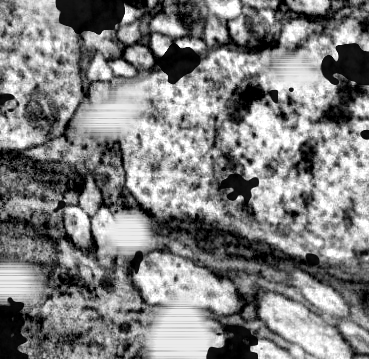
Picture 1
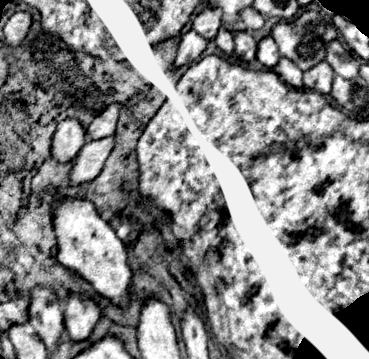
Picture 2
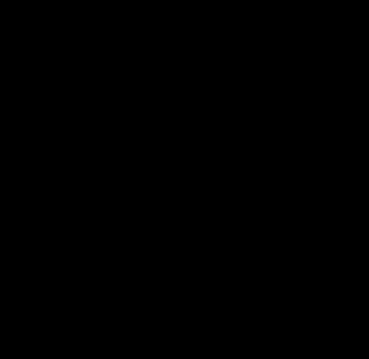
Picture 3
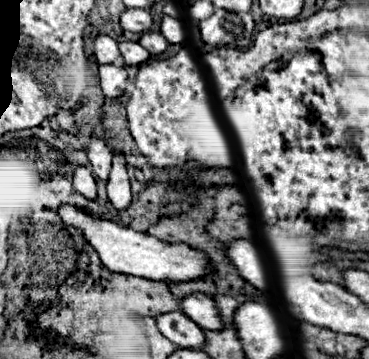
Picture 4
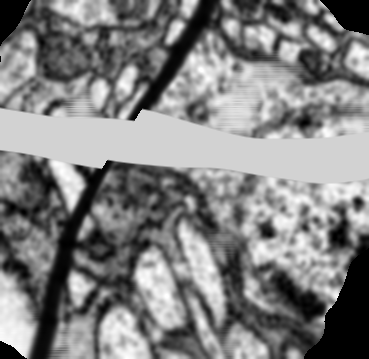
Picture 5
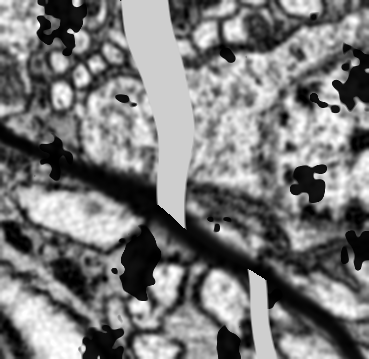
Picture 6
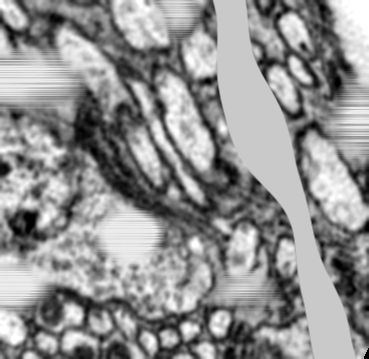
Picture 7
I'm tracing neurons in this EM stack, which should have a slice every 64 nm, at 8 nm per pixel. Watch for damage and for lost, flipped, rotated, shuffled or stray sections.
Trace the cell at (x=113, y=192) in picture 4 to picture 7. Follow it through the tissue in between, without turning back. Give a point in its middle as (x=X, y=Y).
(x=239, y=251)

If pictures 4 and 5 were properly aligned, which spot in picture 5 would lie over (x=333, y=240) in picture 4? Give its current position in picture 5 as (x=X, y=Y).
(x=299, y=325)

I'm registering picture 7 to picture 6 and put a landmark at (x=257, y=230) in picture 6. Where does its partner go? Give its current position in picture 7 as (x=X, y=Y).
(x=107, y=126)

